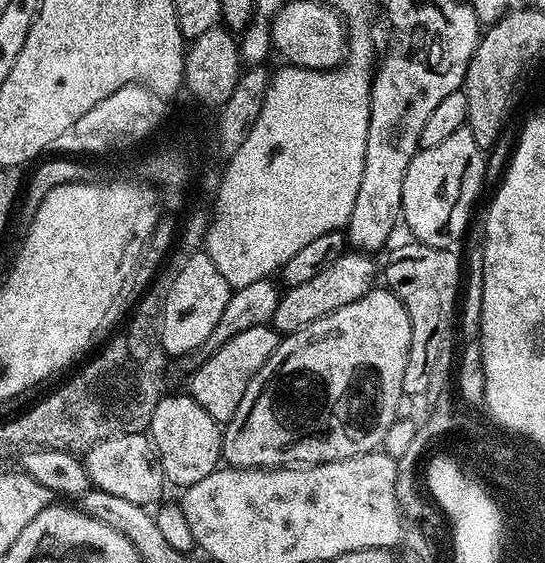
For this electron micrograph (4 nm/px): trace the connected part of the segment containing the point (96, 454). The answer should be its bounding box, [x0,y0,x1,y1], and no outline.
[84,432,162,506]

